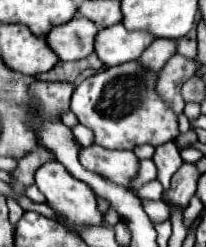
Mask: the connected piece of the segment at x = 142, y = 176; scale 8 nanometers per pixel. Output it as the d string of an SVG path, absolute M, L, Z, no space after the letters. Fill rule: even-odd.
M141 159L137 175L133 177L133 189L139 189L153 179L157 179L157 167L155 167L153 159Z

